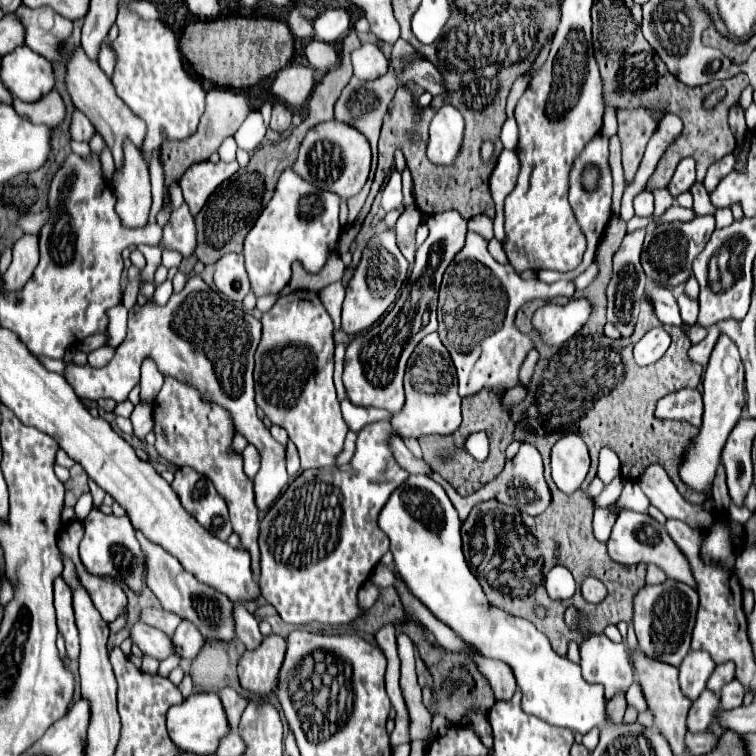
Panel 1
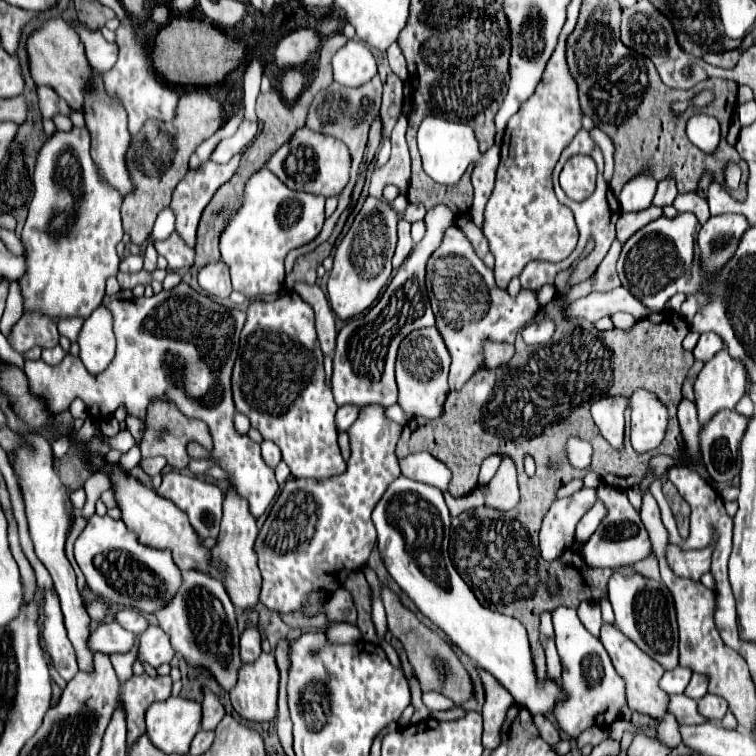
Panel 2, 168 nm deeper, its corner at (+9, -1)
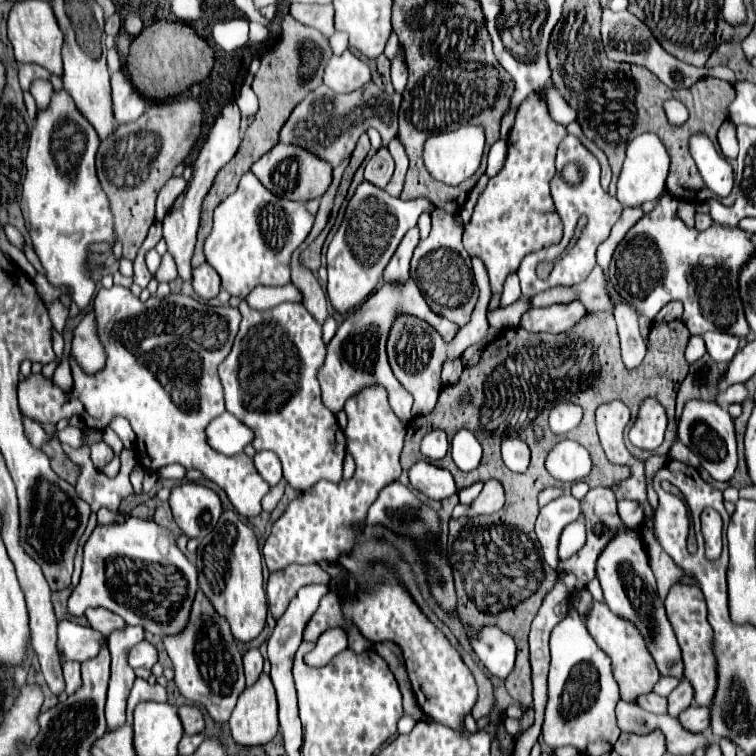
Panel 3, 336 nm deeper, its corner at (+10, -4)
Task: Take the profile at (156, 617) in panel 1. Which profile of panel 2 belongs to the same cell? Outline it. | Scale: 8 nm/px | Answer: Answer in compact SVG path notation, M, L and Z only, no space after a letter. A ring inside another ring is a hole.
M119 609L119 611L115 613L115 621L117 621L123 629L127 629L127 631L131 631L131 633L135 633L135 635L141 635L141 633L149 627L149 623L145 621L145 617L143 617L141 613L137 613L135 609Z

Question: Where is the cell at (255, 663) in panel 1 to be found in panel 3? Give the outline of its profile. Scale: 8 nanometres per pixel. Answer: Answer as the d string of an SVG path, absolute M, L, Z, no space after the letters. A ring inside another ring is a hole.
M266 672L260 674L252 688L244 688L228 724L232 730L232 738L242 746L266 744L276 736L276 692Z

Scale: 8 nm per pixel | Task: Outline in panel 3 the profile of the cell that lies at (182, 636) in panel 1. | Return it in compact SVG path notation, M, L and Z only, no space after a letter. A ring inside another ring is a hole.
M142 640L140 644L136 644L128 656L128 664L132 668L148 668L152 670L152 666L158 662L158 650L150 640Z

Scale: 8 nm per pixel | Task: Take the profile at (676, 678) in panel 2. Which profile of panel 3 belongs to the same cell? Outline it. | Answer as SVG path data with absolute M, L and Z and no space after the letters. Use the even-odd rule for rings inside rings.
M662 676L662 678L656 682L654 692L660 694L660 696L668 696L678 684L680 684L680 680L676 680L676 678L672 678L672 676Z

